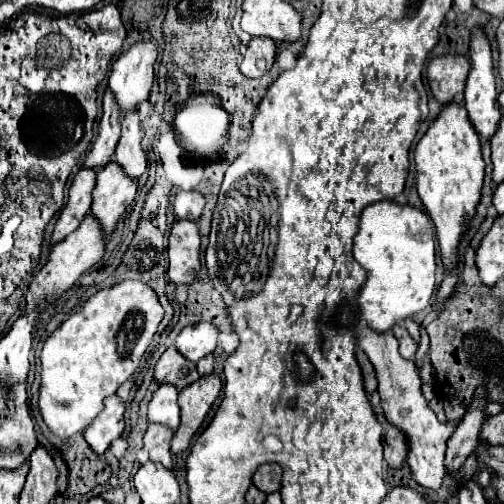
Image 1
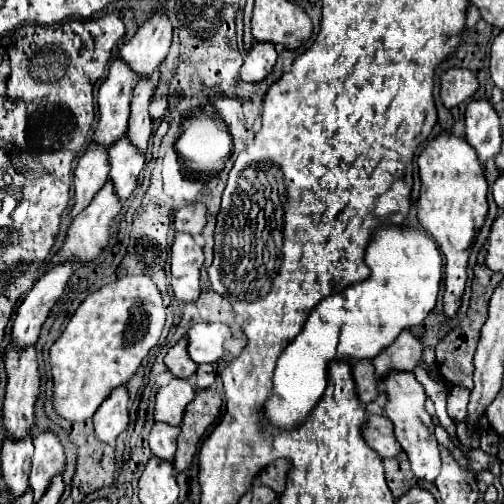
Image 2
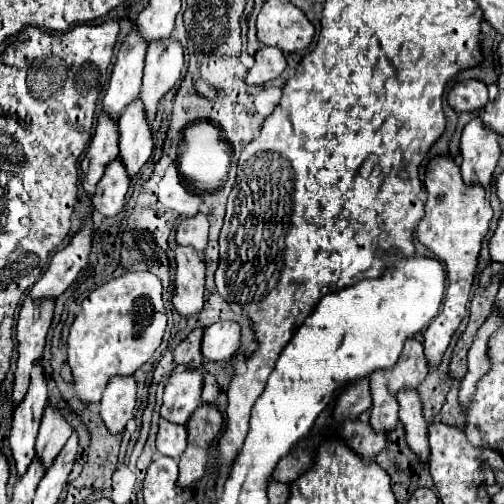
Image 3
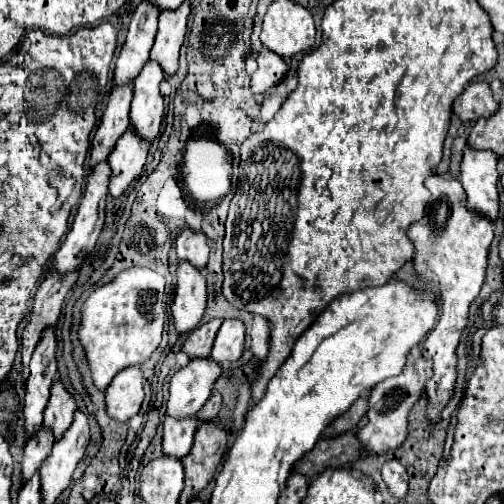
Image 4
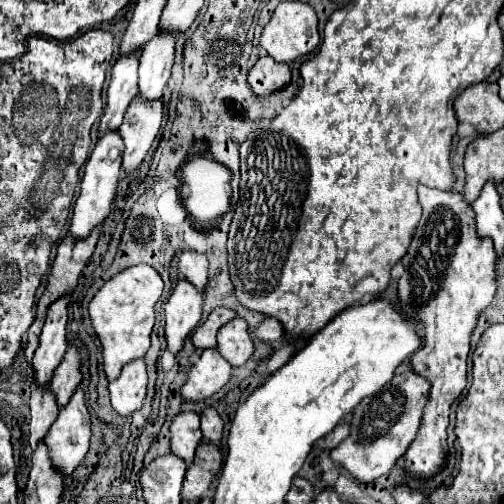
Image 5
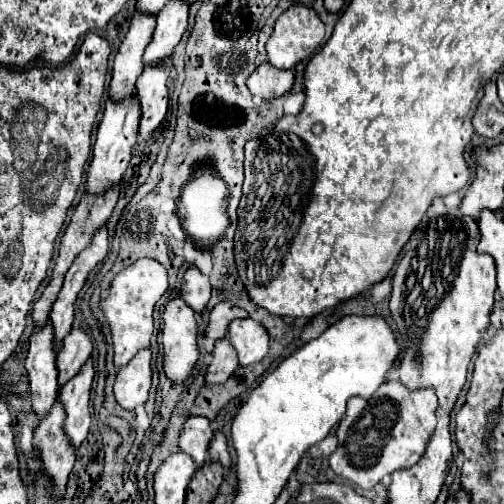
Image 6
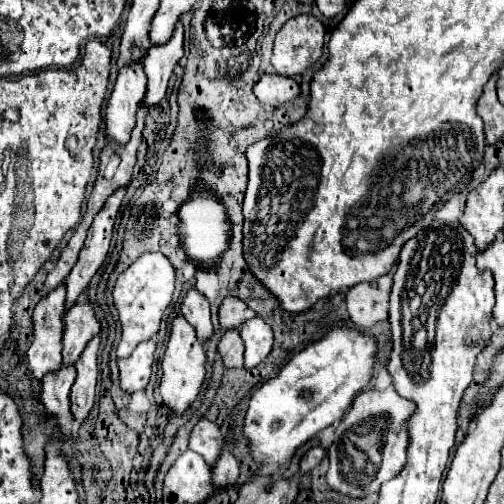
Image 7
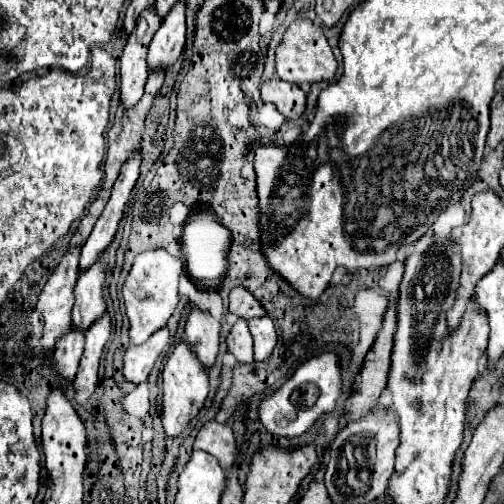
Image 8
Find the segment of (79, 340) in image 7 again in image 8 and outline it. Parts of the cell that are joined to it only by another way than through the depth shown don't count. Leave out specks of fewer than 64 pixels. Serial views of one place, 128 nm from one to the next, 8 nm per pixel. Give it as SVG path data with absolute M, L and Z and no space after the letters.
M98 260L88 272L80 274L74 288L74 308L72 308L72 324L80 332L86 332L98 318L104 316L106 304L102 298L104 284L104 264Z

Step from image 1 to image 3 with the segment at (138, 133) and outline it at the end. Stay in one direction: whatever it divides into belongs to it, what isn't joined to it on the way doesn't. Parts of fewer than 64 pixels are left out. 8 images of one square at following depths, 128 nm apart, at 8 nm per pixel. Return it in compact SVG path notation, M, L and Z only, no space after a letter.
M174 38L148 46L144 76L142 76L142 92L140 92L148 124L154 122L158 100L178 82L184 64L182 56L184 56L182 46Z

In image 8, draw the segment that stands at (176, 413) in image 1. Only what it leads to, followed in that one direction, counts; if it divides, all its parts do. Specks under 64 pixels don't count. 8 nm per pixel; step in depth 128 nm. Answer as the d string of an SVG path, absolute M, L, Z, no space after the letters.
M238 320L230 334L226 336L226 344L228 344L228 352L234 354L234 358L242 364L252 362L252 336L248 332L248 322L246 320Z

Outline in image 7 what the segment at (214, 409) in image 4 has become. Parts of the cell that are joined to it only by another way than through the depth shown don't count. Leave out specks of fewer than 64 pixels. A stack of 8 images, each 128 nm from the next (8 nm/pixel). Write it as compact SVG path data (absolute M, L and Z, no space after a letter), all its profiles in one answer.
M222 450L216 464L212 466L212 482L216 488L228 488L228 484L236 482L236 478L238 478L238 462L228 450Z

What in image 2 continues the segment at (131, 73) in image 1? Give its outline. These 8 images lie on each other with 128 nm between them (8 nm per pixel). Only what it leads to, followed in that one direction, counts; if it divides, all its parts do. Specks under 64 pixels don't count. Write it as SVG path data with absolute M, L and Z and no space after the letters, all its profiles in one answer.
M164 12L154 14L118 52L118 58L136 74L150 76L166 58L172 42L172 24Z

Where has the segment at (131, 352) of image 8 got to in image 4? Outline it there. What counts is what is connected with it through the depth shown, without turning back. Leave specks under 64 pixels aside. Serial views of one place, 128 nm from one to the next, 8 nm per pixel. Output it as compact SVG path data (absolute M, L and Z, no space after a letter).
M126 368L112 380L106 388L106 410L118 422L128 422L134 414L138 414L144 390L142 390L142 370L140 368Z

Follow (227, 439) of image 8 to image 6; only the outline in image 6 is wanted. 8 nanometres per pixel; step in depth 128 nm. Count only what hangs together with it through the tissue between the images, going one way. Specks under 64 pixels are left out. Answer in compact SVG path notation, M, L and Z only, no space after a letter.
M190 416L180 430L178 446L182 452L192 456L196 466L202 466L206 460L206 450L208 450L210 438L212 438L210 420L204 416Z

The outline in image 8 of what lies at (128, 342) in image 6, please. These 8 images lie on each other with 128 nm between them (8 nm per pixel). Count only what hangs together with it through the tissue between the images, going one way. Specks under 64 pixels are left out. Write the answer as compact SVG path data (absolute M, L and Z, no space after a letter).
M150 250L142 252L134 258L132 270L122 286L122 298L126 306L126 316L130 320L130 342L142 344L146 342L156 330L164 328L168 318L172 316L178 304L178 280L182 272L182 262L170 256L166 250Z

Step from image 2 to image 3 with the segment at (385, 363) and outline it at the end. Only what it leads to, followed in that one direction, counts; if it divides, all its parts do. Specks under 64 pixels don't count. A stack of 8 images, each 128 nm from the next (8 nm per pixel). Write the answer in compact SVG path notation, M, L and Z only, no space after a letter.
M408 338L404 342L404 350L398 358L398 362L392 368L386 370L376 370L370 376L370 392L372 392L372 416L370 416L370 424L384 432L394 430L394 426L398 424L398 402L396 402L396 392L400 388L416 388L428 374L428 360L424 354L424 346L422 342L418 342L416 338Z

